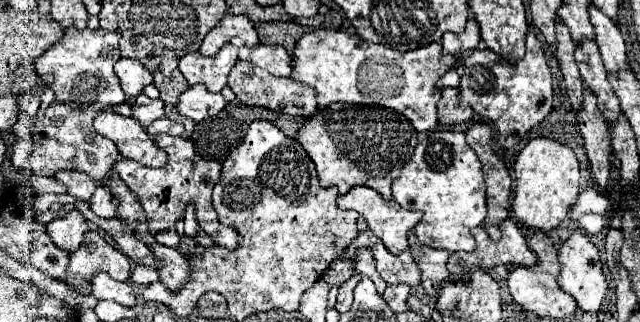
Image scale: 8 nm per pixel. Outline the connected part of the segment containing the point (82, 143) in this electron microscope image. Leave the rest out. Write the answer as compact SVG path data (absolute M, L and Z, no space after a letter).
M66 28L60 42L50 46L38 60L38 76L56 94L54 104L34 126L36 152L28 158L28 166L38 176L54 176L58 170L80 170L86 172L98 186L106 184L106 174L120 158L118 148L102 138L94 128L92 120L98 112L122 104L126 100L120 82L114 74L114 64L120 60L118 32L110 30L76 30Z

